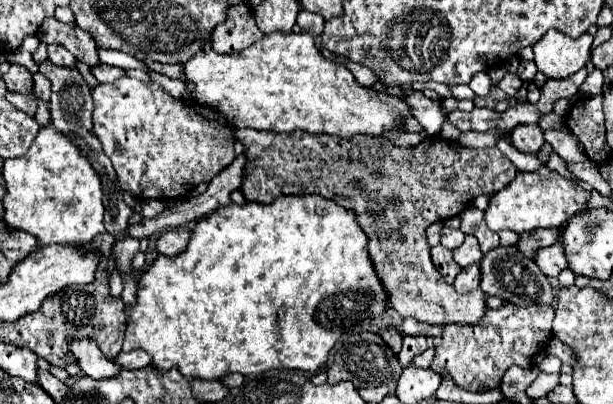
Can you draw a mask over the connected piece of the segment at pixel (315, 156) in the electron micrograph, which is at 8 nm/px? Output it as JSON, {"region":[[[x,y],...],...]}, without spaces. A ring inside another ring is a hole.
{"region":[[[235,129],[237,141],[243,143],[247,153],[245,177],[241,191],[247,201],[271,203],[279,193],[285,195],[323,195],[347,209],[357,213],[357,221],[369,237],[369,253],[375,261],[375,269],[383,285],[387,285],[391,307],[401,317],[413,317],[421,323],[433,327],[447,325],[477,325],[485,311],[485,293],[475,289],[469,295],[459,295],[451,285],[447,285],[441,273],[435,269],[429,253],[429,243],[425,229],[435,221],[445,221],[465,211],[471,201],[479,195],[491,195],[507,187],[517,175],[517,167],[497,149],[465,149],[455,147],[441,135],[425,137],[417,147],[403,149],[395,147],[391,141],[379,141],[377,137],[355,137],[355,141],[339,141],[339,137],[311,137],[309,133],[275,133],[275,131],[255,131],[255,129]]]}

